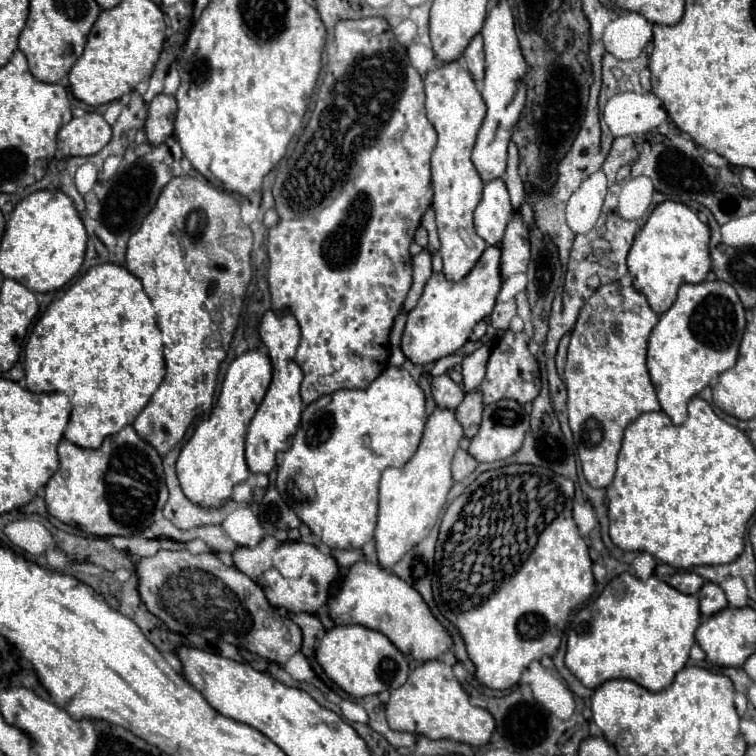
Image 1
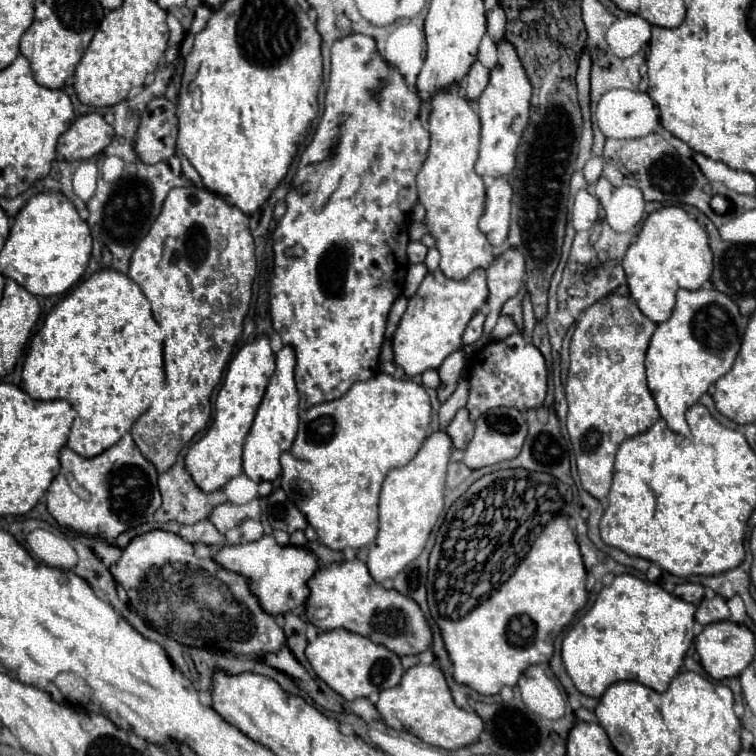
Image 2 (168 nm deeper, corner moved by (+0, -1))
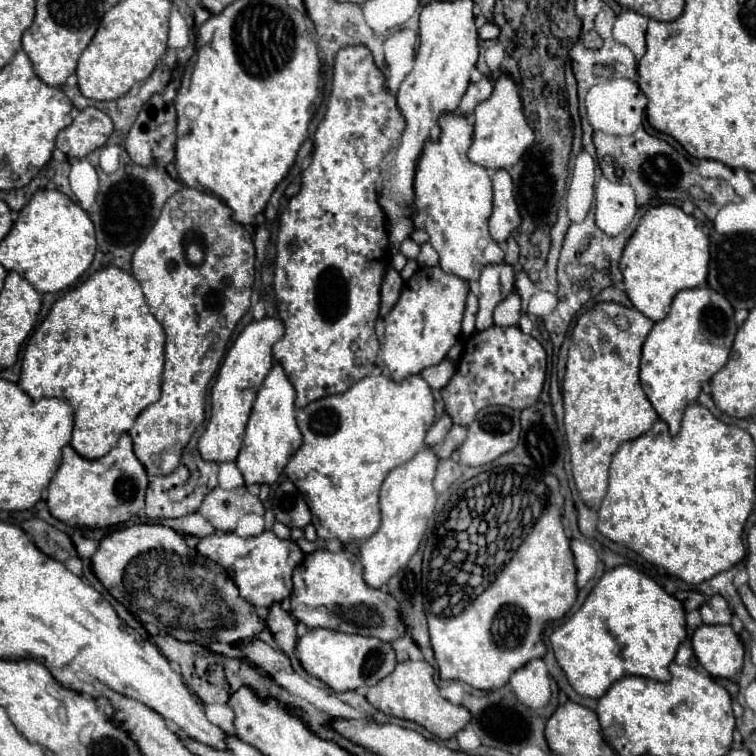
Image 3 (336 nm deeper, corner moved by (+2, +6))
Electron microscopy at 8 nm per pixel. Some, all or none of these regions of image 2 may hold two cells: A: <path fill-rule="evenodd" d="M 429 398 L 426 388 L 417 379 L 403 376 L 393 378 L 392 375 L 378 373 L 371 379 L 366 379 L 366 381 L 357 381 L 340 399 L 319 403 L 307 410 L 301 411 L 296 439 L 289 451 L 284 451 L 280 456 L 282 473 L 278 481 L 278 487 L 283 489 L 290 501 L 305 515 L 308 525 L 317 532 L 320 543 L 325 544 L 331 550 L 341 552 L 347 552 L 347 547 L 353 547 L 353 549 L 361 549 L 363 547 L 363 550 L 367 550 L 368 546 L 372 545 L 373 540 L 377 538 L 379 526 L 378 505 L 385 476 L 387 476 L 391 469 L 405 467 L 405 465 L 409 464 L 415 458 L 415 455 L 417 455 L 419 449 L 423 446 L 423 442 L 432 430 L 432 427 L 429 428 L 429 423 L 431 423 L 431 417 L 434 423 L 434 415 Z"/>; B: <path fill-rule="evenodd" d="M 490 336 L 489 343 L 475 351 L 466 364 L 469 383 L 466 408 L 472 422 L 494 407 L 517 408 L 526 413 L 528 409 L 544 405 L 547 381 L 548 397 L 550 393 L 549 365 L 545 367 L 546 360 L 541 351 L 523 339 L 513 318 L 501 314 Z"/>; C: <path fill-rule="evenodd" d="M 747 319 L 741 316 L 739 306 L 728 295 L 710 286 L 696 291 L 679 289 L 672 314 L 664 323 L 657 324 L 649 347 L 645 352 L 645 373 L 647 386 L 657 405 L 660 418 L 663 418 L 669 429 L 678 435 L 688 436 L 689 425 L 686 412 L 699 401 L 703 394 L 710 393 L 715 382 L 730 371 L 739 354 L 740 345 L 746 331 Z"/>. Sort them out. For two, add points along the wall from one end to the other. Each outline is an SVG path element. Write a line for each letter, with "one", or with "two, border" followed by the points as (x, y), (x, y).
A: one
B: two, border (518, 332), (513, 332), (504, 338), (491, 340)
C: one

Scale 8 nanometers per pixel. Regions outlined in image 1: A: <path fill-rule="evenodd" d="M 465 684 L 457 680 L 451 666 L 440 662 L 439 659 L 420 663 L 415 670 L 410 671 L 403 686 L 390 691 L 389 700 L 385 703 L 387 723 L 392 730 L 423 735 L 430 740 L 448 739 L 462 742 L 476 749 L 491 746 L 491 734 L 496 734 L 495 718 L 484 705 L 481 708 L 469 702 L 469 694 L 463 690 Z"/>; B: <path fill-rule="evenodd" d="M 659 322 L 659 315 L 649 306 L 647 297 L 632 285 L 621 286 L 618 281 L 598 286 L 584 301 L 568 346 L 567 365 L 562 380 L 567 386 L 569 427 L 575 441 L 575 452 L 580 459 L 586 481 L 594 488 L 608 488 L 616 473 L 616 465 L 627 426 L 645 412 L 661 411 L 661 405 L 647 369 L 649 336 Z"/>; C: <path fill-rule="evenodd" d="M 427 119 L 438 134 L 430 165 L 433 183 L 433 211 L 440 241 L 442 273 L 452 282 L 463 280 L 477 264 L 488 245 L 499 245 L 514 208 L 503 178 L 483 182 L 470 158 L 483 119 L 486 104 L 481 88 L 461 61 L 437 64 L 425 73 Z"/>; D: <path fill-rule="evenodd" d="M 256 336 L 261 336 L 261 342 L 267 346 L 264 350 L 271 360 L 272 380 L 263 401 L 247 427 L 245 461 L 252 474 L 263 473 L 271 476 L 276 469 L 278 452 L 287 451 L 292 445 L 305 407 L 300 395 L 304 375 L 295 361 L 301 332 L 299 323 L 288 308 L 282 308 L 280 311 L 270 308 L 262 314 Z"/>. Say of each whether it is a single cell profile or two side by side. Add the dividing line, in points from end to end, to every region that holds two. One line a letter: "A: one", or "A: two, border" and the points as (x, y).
A: one
B: one
C: two, border (484, 183), (481, 197), (473, 210), (473, 226), (475, 232), (488, 244)
D: one

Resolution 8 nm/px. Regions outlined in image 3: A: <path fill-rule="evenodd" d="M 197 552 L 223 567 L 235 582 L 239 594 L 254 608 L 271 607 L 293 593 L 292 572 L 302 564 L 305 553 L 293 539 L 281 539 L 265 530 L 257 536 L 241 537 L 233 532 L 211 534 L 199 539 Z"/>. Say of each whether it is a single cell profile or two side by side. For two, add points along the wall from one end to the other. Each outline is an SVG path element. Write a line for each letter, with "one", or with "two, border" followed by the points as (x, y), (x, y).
A: one

